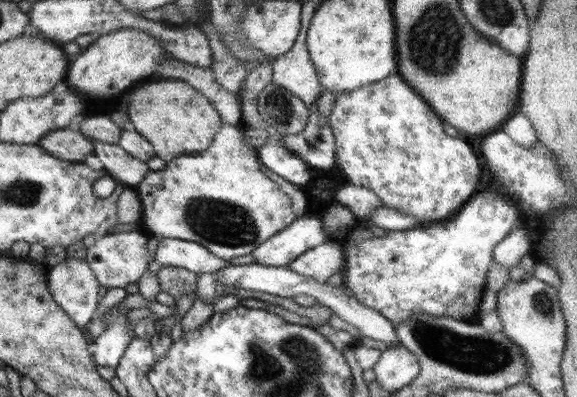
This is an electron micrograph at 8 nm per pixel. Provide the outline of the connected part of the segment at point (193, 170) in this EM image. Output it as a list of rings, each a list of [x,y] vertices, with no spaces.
[[[223,124],[209,148],[201,154],[176,156],[165,163],[165,168],[150,170],[145,175],[145,179],[135,188],[142,204],[141,229],[150,236],[197,242],[226,261],[252,254],[260,244],[299,217],[292,208],[291,197],[263,174],[261,165],[257,154],[253,154],[244,144],[241,126]]]

